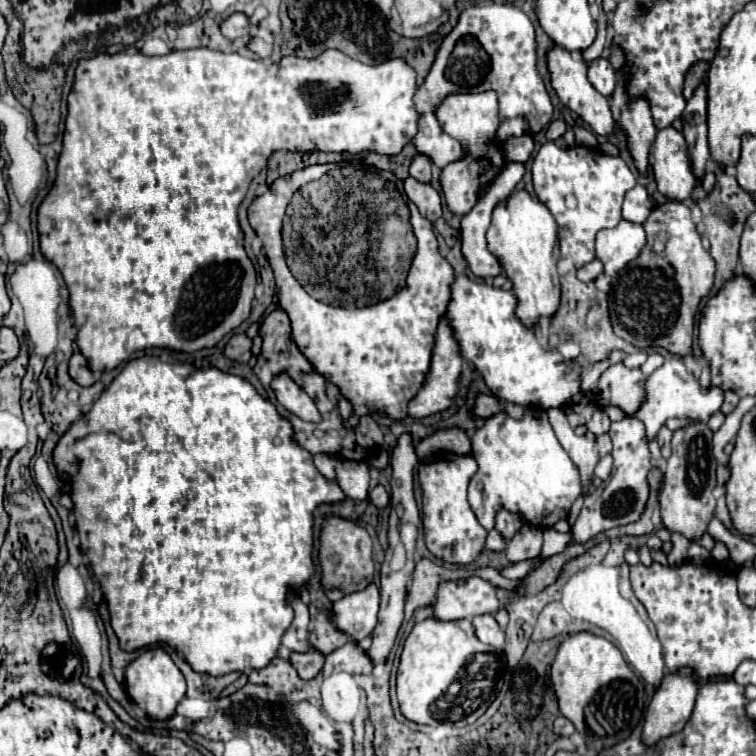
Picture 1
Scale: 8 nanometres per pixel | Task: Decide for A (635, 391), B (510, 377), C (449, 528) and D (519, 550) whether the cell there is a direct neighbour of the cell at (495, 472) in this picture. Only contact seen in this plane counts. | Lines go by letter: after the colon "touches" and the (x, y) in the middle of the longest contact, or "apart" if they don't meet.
A: apart
B: touches (536, 407)
C: touches (467, 498)
D: touches (534, 525)

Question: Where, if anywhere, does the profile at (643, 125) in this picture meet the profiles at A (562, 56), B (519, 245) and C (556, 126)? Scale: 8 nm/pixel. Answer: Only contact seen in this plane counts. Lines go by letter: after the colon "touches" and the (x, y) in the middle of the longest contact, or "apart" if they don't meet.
A: touches (611, 112)
B: apart
C: apart

